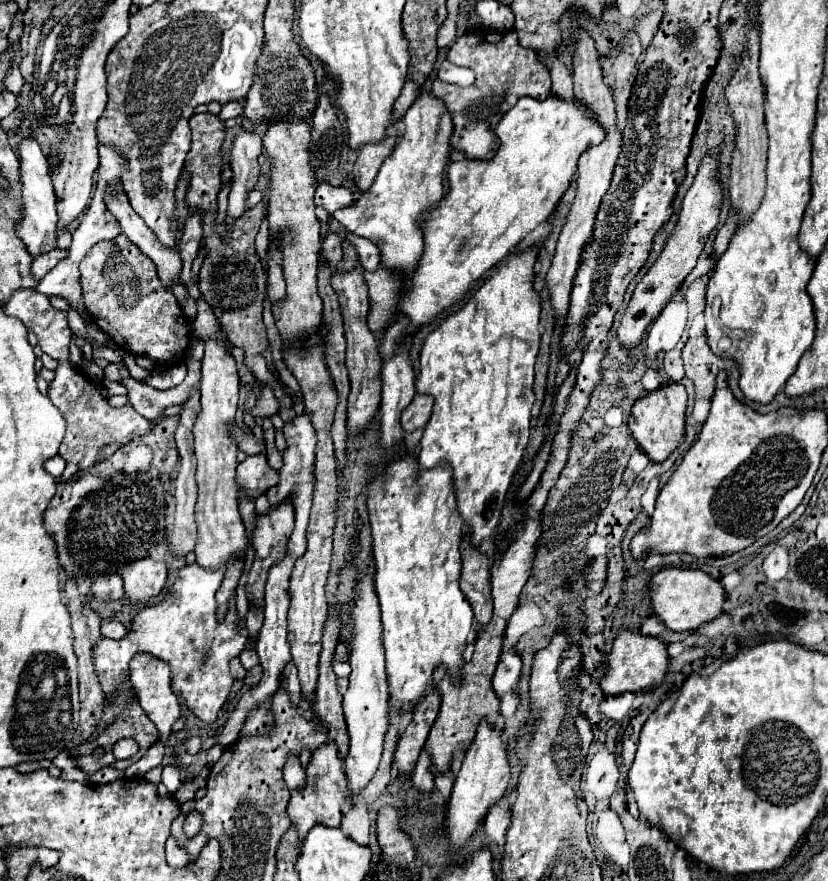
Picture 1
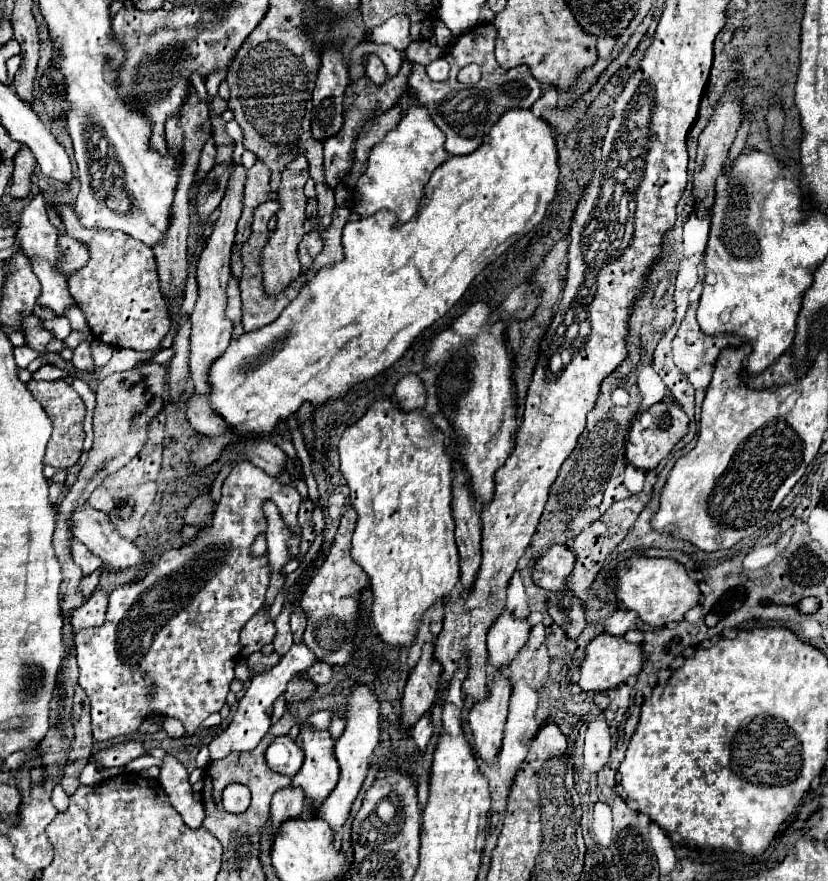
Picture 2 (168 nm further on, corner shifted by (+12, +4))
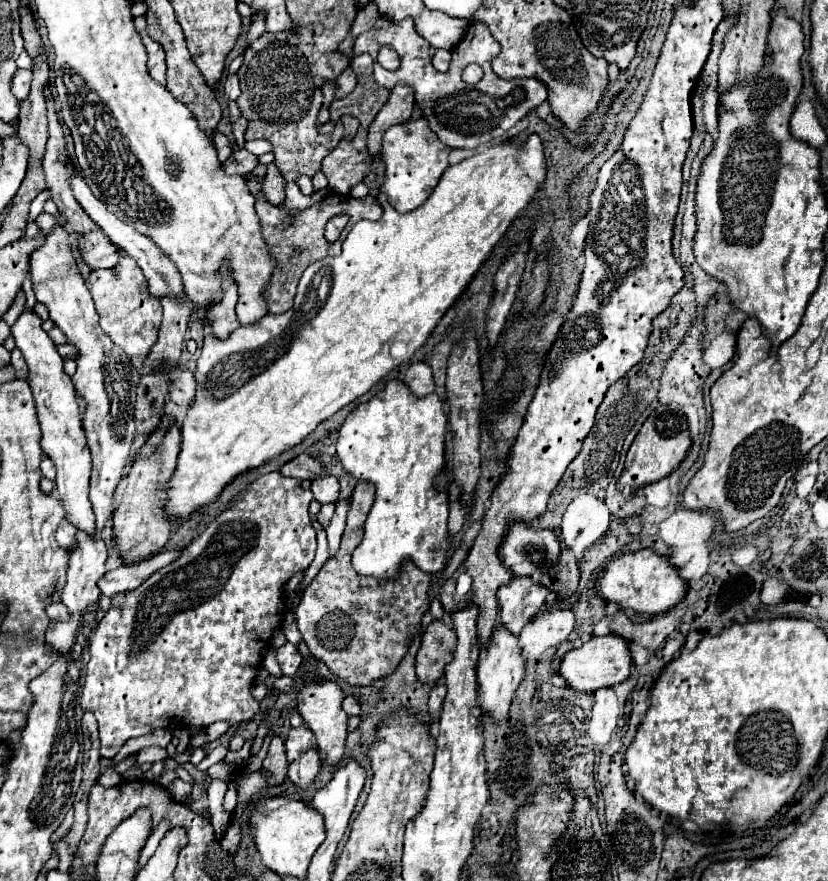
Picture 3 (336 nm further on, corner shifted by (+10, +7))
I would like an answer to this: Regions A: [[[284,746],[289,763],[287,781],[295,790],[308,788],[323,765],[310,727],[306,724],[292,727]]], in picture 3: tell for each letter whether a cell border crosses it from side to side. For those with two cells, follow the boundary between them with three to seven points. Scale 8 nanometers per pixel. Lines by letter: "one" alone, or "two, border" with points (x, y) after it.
A: two, border (314, 743), (302, 752), (289, 763)

